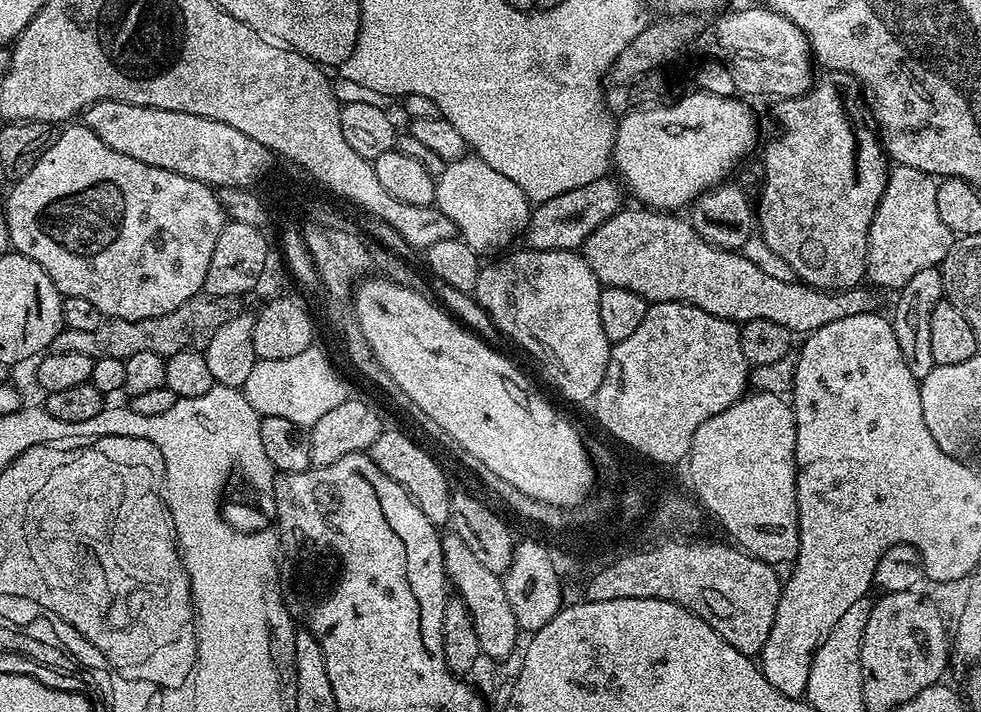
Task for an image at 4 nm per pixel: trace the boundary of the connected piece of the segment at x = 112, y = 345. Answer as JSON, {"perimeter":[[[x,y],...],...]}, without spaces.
{"perimeter":[[[201,294],[182,302],[178,310],[170,310],[170,314],[162,314],[158,318],[142,318],[141,320],[101,319],[98,330],[70,330],[64,328],[50,342],[48,352],[54,354],[86,354],[91,360],[98,358],[118,358],[126,361],[130,354],[142,354],[147,350],[150,354],[162,357],[182,354],[183,352],[203,352],[208,347],[210,338],[218,334],[224,323],[230,322],[242,310],[241,301],[234,296],[209,296]]]}

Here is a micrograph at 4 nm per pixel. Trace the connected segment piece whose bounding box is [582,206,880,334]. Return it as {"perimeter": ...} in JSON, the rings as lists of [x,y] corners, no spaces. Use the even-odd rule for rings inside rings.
{"perimeter":[[[647,206],[635,207],[621,208],[586,238],[582,255],[601,285],[629,288],[653,304],[693,304],[706,310],[706,314],[734,320],[737,325],[748,320],[778,322],[778,326],[786,326],[793,334],[807,334],[826,326],[826,322],[879,309],[880,300],[871,287],[829,290],[803,282],[781,282],[754,266],[739,251],[715,248],[704,241],[691,223],[680,217],[683,215]]]}

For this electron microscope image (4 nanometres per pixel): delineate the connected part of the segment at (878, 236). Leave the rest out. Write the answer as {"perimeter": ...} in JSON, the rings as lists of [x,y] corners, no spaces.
{"perimeter":[[[896,164],[889,171],[884,193],[870,222],[866,250],[866,280],[869,285],[877,289],[902,289],[914,274],[936,268],[946,254],[950,254],[954,237],[950,226],[946,226],[938,214],[937,183],[935,175],[914,166]]]}

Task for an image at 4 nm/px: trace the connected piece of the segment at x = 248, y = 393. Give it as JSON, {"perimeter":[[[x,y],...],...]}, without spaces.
{"perimeter":[[[313,346],[302,350],[302,354],[294,354],[294,358],[257,359],[242,391],[246,402],[254,406],[261,418],[287,418],[298,427],[310,430],[314,422],[322,418],[322,414],[334,410],[334,406],[342,406],[342,402],[350,399],[350,392],[344,385],[343,378],[336,373],[336,368],[328,361],[327,354],[319,352],[318,348]]]}

